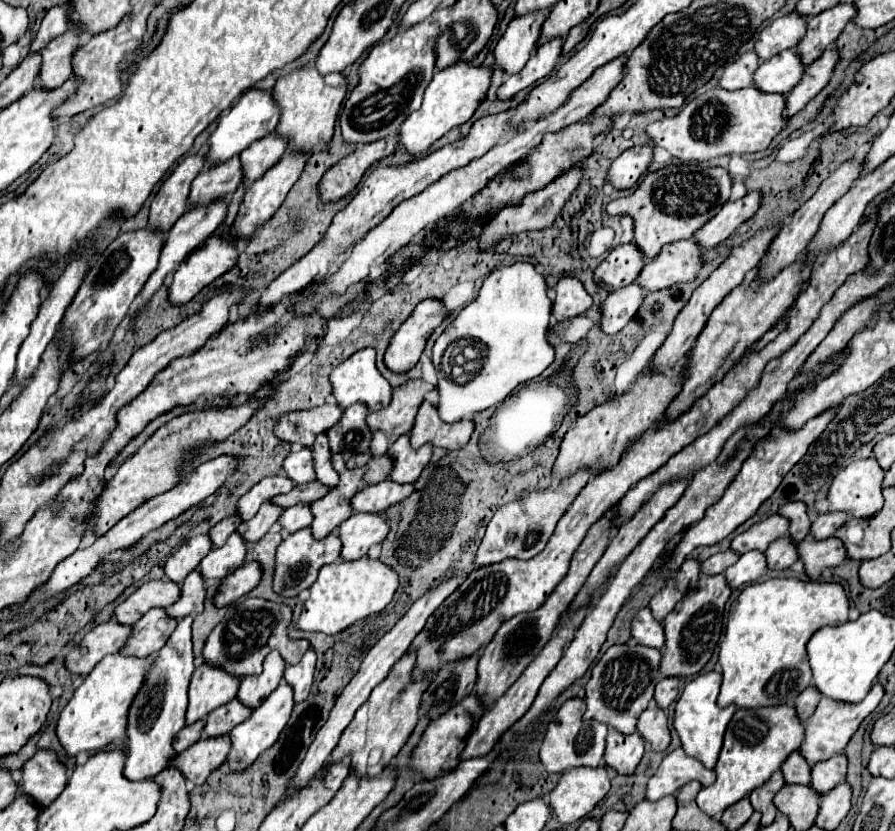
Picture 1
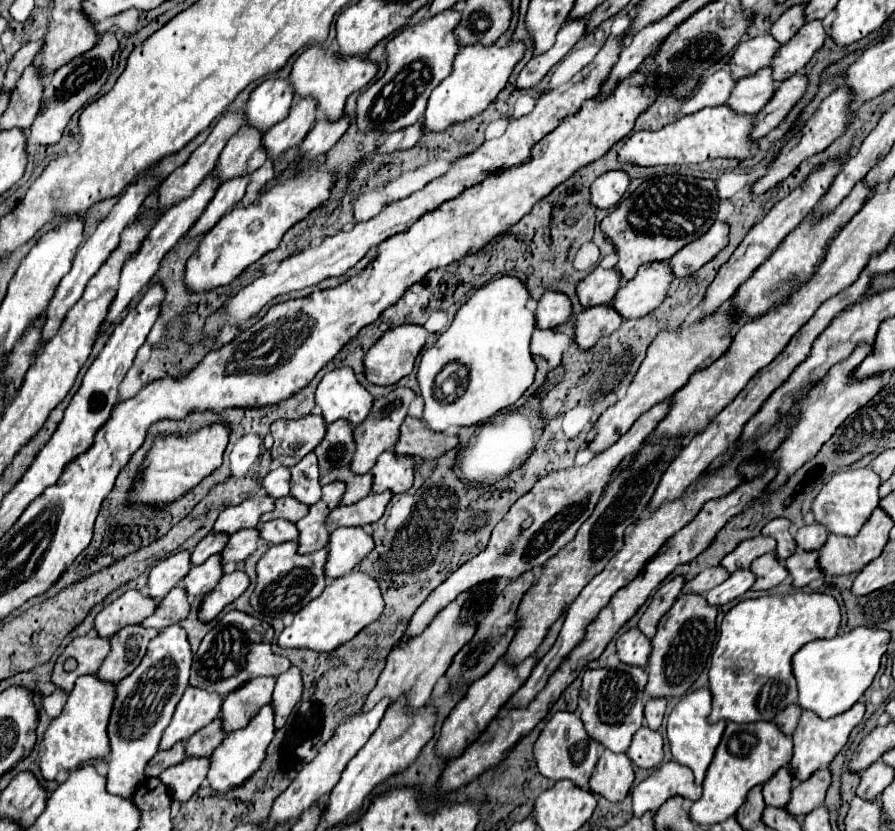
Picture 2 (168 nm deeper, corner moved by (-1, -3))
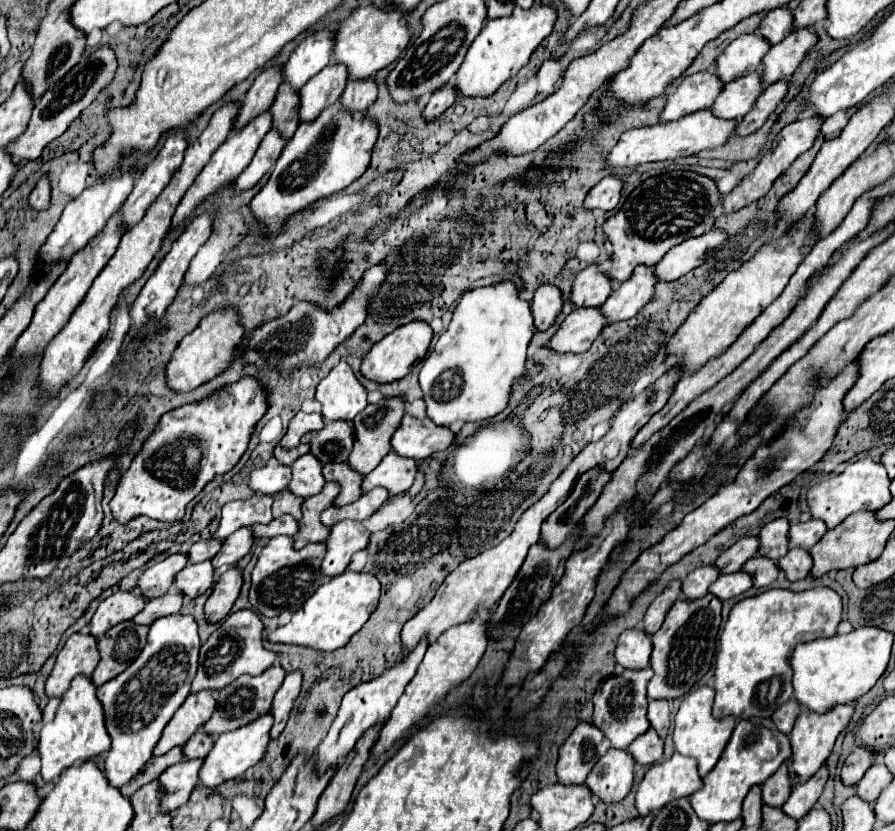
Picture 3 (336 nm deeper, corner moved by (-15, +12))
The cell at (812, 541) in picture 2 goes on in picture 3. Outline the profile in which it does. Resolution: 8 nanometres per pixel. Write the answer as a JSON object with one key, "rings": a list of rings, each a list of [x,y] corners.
{"rings":[[[810,519],[806,523],[792,523],[788,531],[788,543],[790,547],[810,549],[812,545],[816,545],[816,541],[820,541],[824,533],[826,533],[826,525],[824,521],[818,519]]]}

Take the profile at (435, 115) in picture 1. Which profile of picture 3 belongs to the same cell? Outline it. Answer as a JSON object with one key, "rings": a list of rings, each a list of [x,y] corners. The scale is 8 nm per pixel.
{"rings":[[[536,5],[530,9],[516,7],[510,17],[488,19],[456,73],[458,95],[462,97],[492,95],[506,79],[514,77],[528,63],[532,51],[540,45],[542,39],[546,39],[552,33],[556,19],[558,15],[550,5]]]}

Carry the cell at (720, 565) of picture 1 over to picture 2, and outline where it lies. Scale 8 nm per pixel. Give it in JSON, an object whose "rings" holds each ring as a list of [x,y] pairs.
{"rings":[[[718,564],[718,566],[710,566],[710,568],[702,570],[702,572],[700,572],[696,578],[688,580],[682,592],[686,592],[686,594],[688,594],[688,592],[704,594],[704,592],[712,590],[714,586],[722,584],[722,582],[724,582],[728,576],[730,576],[730,574],[726,574],[726,572],[724,572],[724,568],[720,568],[720,564]]]}

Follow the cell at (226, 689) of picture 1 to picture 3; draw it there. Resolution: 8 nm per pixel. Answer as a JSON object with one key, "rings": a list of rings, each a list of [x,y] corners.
{"rings":[[[200,691],[188,695],[184,705],[174,713],[172,721],[164,727],[164,733],[156,745],[154,757],[168,753],[172,747],[182,747],[214,713],[216,701],[212,691]]]}

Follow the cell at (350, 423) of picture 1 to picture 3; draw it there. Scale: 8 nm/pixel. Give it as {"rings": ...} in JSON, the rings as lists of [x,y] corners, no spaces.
{"rings":[[[348,421],[326,423],[324,429],[306,437],[306,443],[310,445],[310,453],[324,465],[326,463],[344,463],[354,445],[352,425]]]}

